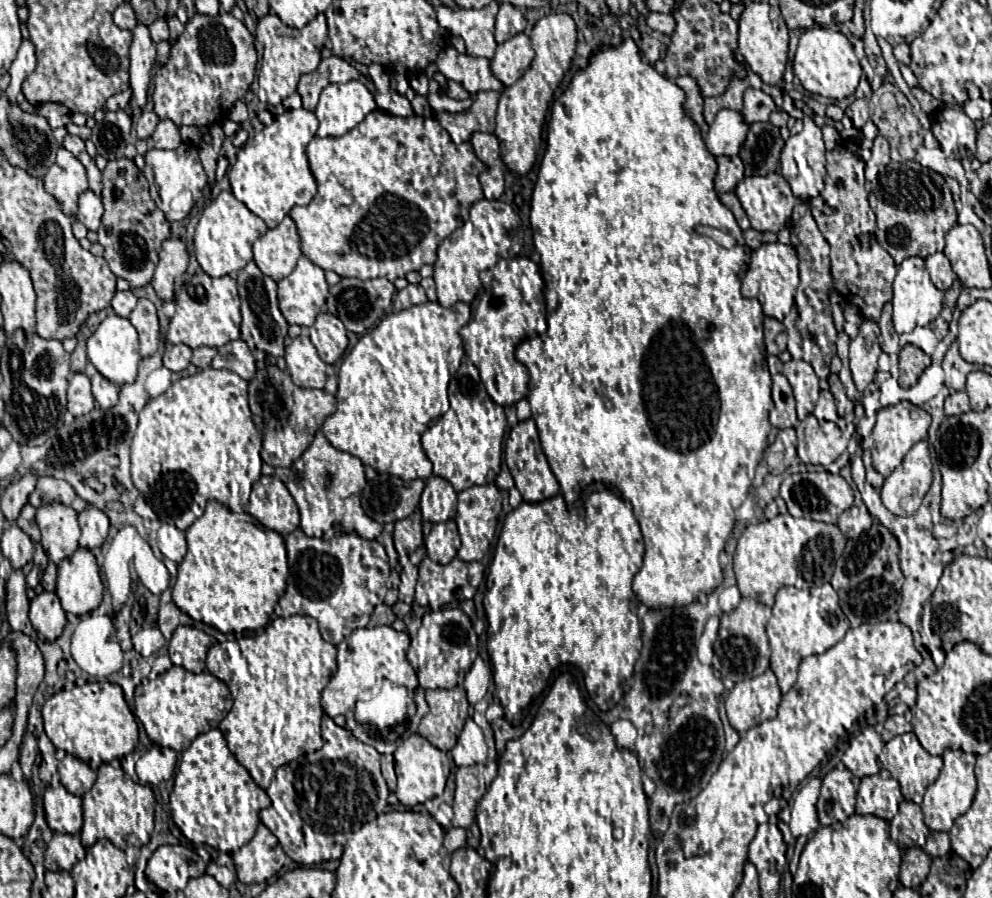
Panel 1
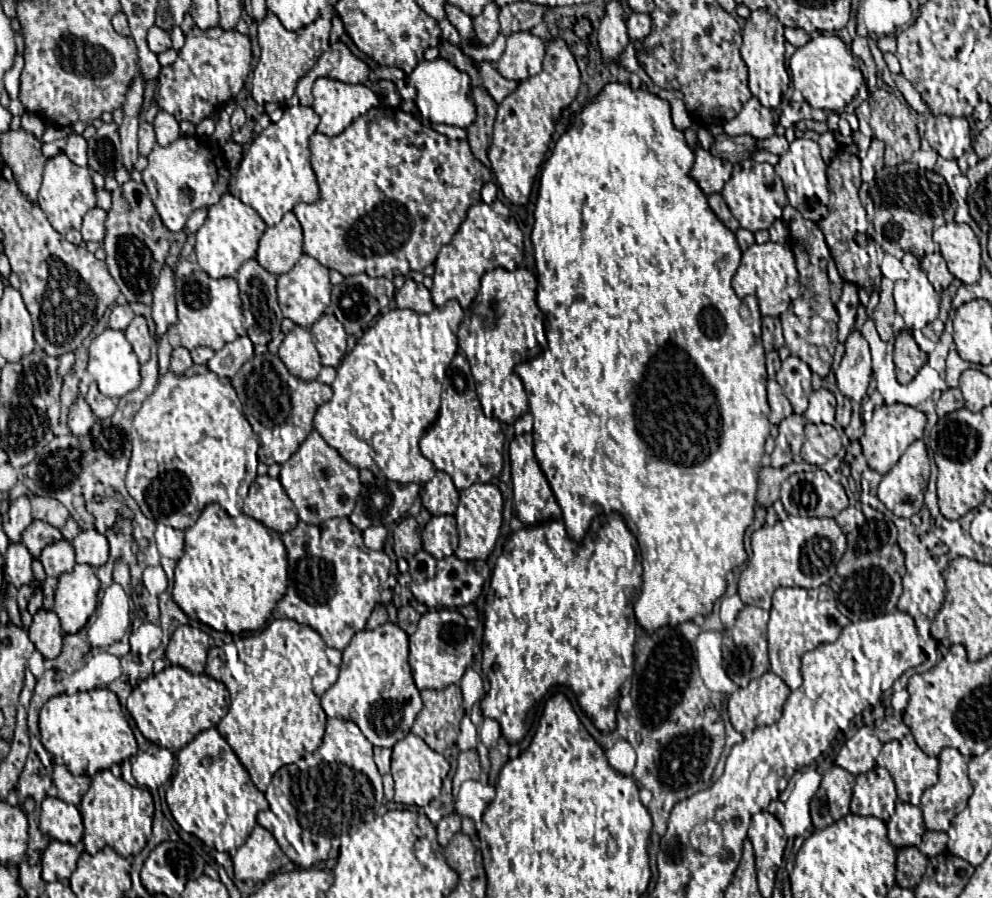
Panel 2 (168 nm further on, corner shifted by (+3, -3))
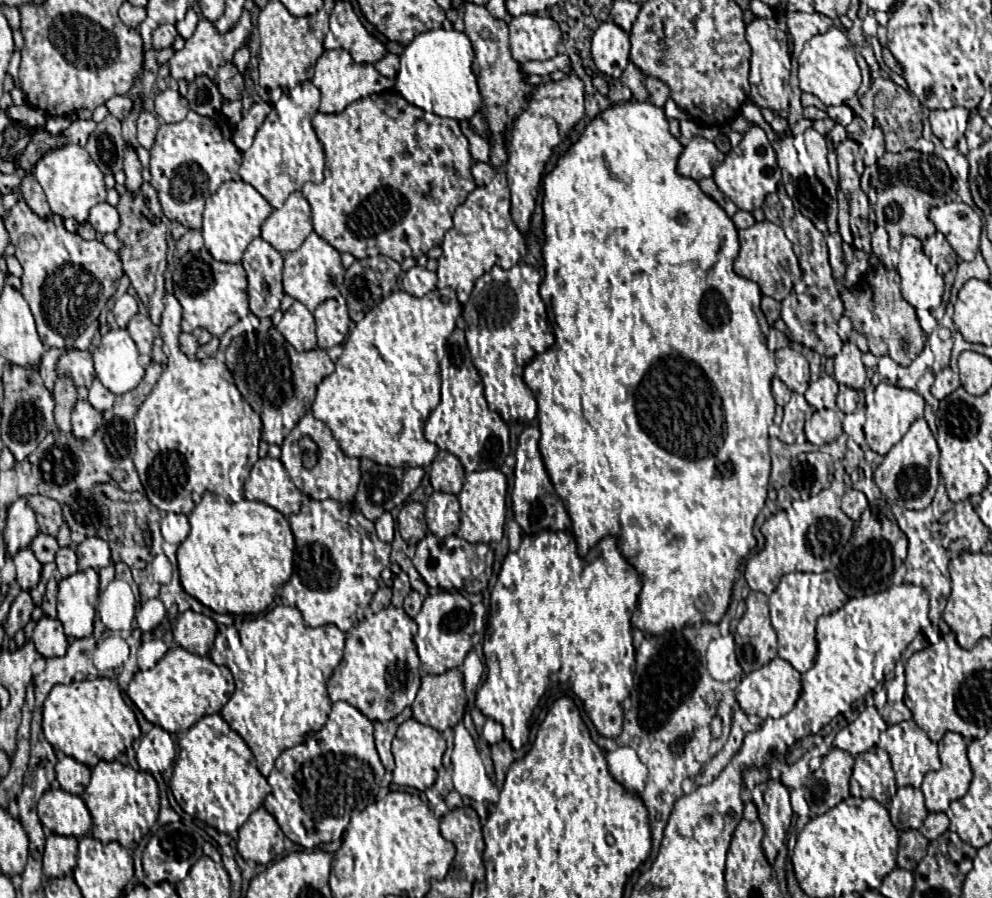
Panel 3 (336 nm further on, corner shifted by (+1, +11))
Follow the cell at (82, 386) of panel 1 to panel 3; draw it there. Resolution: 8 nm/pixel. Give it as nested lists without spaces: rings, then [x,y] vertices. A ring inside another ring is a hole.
[[[77,402],[71,422],[73,422],[73,436],[87,440],[99,428],[101,414],[89,402]]]

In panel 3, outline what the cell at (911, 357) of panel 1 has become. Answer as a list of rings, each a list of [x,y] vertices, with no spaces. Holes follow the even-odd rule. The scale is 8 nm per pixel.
[[[879,262],[877,268],[869,270],[865,274],[865,278],[861,278],[861,282],[853,288],[841,288],[841,300],[845,304],[845,312],[843,316],[849,316],[853,330],[863,334],[869,342],[869,334],[873,336],[881,336],[881,340],[887,344],[889,356],[901,364],[901,366],[909,366],[915,356],[923,350],[925,342],[927,342],[927,334],[921,330],[915,308],[901,296],[899,290],[899,274],[897,270],[885,270],[885,266]],[[867,284],[867,286],[861,286]],[[907,318],[907,320],[903,320]],[[897,346],[897,350],[895,350]]]

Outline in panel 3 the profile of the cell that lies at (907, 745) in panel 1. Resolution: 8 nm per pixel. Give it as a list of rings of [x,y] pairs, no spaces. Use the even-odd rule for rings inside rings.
[[[913,720],[893,724],[885,734],[885,750],[891,758],[897,786],[919,788],[927,772],[941,768],[937,744]]]

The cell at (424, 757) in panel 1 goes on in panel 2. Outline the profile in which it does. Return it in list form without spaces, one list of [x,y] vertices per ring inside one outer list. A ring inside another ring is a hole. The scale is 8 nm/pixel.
[[[407,734],[393,746],[391,758],[391,776],[395,780],[395,802],[407,806],[427,806],[433,798],[439,796],[441,784],[450,771],[450,764],[442,754],[433,752],[421,738]]]

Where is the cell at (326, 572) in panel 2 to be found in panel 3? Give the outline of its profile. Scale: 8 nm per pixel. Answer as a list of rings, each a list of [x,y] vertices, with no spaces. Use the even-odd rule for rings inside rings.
[[[307,500],[297,514],[289,518],[295,536],[295,566],[291,580],[281,588],[281,602],[285,606],[295,606],[307,626],[335,624],[341,632],[347,632],[359,620],[363,620],[365,608],[369,606],[373,594],[379,588],[381,570],[389,564],[391,544],[381,542],[375,534],[373,522],[363,518],[363,514],[353,506],[337,500]]]

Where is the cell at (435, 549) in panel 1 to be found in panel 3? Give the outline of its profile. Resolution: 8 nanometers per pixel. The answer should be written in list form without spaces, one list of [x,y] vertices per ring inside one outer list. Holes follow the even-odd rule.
[[[433,492],[425,504],[425,518],[429,530],[439,536],[451,536],[457,534],[459,530],[459,500],[455,494],[445,494],[445,492]]]

